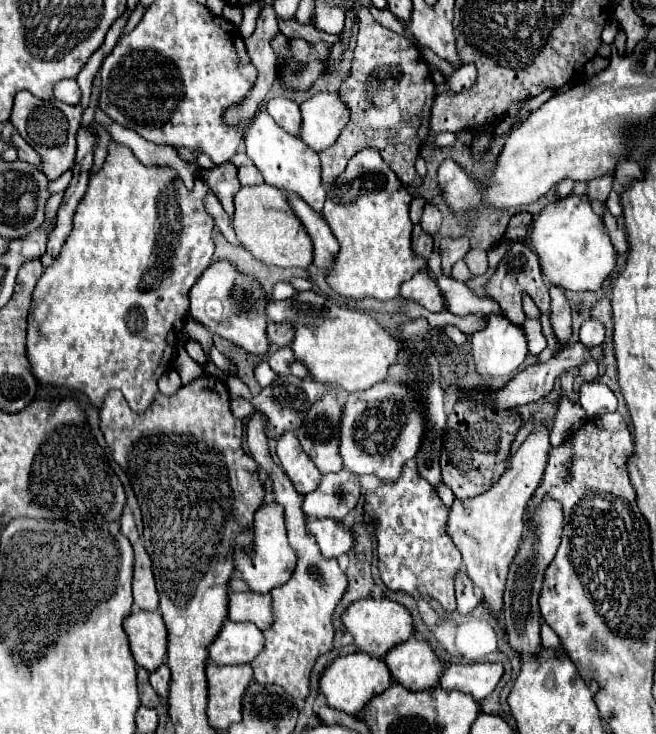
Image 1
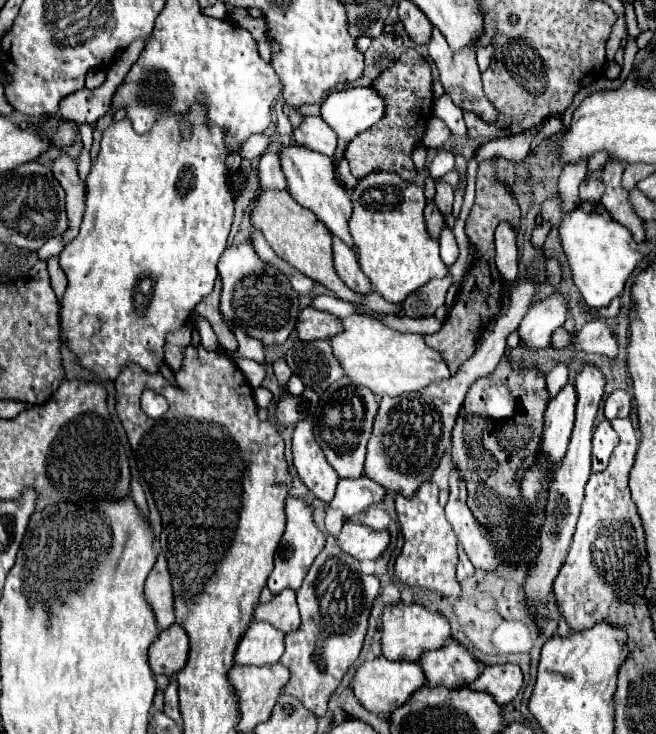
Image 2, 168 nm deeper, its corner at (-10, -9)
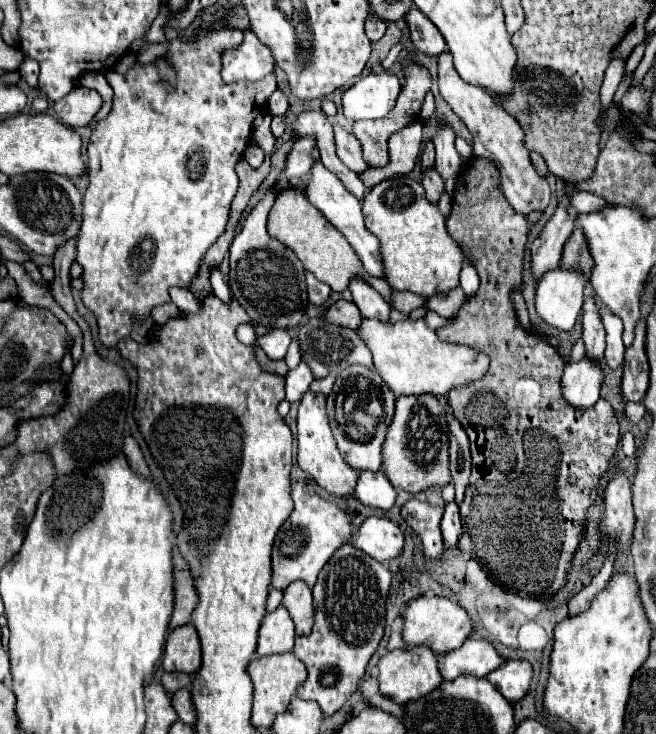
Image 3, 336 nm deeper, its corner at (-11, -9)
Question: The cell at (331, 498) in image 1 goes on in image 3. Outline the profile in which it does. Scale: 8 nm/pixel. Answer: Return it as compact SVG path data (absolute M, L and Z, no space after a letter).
M361 472L357 486L355 486L355 498L367 506L389 510L395 502L395 488L387 480L385 472Z

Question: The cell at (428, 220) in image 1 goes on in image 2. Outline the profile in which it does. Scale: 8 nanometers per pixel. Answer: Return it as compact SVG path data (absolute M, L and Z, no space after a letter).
M440 182L436 186L436 198L434 198L434 202L436 202L436 206L438 206L438 210L440 210L440 214L444 218L448 218L452 214L452 200L454 200L452 186L446 184L446 182Z

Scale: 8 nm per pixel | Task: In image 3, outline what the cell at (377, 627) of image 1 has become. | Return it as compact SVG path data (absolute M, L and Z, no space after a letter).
M421 596L409 604L403 618L405 618L403 640L409 646L425 644L437 654L447 654L459 648L473 634L473 620L469 618L467 610L447 596Z

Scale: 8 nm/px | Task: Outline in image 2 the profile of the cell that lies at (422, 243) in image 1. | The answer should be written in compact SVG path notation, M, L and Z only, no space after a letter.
M428 202L428 204L426 204L426 212L424 212L424 216L426 216L426 228L428 228L428 234L430 234L434 240L438 240L442 228L444 228L444 218L442 218L442 214L438 212L438 208L434 206L434 202Z

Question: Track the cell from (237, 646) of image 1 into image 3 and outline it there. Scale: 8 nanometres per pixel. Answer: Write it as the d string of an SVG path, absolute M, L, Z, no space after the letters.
M279 606L275 612L267 614L261 624L257 654L269 656L291 652L293 644L295 644L295 624L287 608Z

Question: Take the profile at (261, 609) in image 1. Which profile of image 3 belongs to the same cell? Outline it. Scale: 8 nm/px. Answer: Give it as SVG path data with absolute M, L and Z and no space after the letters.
M293 582L287 586L285 596L283 596L283 606L289 610L297 634L309 634L315 622L315 608L313 608L313 596L311 588L307 584Z

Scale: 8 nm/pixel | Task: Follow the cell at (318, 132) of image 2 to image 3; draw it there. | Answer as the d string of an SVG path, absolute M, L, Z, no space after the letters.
M335 126L335 144L337 144L337 156L347 164L347 168L351 168L357 174L369 168L361 150L361 144L351 132L347 132L341 126Z

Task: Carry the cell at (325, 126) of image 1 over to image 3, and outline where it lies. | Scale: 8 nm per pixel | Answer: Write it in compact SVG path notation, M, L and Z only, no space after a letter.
M371 72L343 92L343 112L353 122L383 118L395 106L399 92L401 82L395 74Z

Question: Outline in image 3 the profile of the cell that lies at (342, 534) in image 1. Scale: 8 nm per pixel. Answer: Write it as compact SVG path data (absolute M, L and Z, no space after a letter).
M369 516L357 536L353 538L353 546L369 554L371 558L379 562L387 562L397 558L403 552L403 542L405 536L399 530L399 526L387 518L377 518Z

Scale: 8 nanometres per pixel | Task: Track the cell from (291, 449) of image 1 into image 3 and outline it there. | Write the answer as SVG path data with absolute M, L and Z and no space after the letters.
M305 392L305 396L301 398L299 404L299 414L297 414L297 440L299 440L299 448L297 448L297 460L303 472L307 472L321 488L325 488L329 494L335 496L349 496L355 488L355 480L359 478L359 470L351 468L341 452L337 450L331 426L329 426L329 418L325 412L325 396L323 394L315 394L315 392Z

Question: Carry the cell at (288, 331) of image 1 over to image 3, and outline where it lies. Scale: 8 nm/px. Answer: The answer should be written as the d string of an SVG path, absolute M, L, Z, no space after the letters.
M339 300L335 302L327 314L323 316L327 322L331 324L339 324L339 326L345 326L345 328L359 328L359 320L363 320L363 314L359 312L357 304L355 302L347 302L347 300Z

